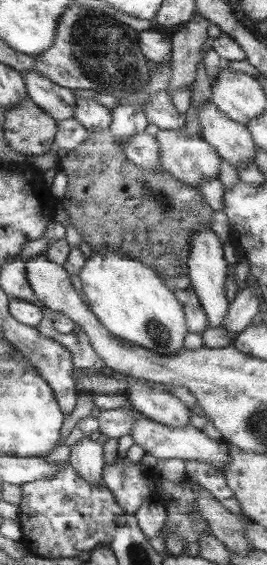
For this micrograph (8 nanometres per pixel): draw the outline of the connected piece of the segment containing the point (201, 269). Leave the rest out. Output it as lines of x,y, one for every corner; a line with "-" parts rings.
204,227
196,231
192,239
192,252
189,260
189,274
192,286
196,289
197,295
201,300
203,309
209,316
211,328
219,328
223,326
223,322
229,315
230,300
227,299
227,282
231,273
231,267
225,259
225,251
221,238
212,230
211,227

